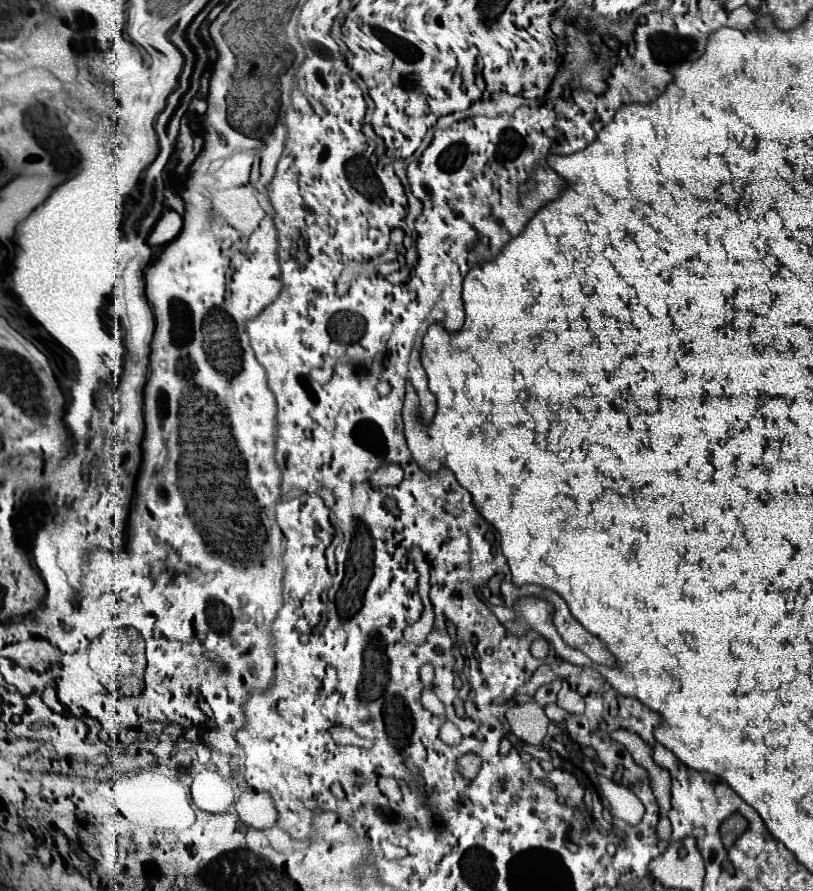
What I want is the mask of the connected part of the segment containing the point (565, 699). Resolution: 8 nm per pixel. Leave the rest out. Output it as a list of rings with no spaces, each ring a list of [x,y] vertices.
[[[567,682],[562,684],[559,696],[557,696],[557,703],[569,711],[569,713],[578,713],[585,709],[583,697],[573,690]]]

